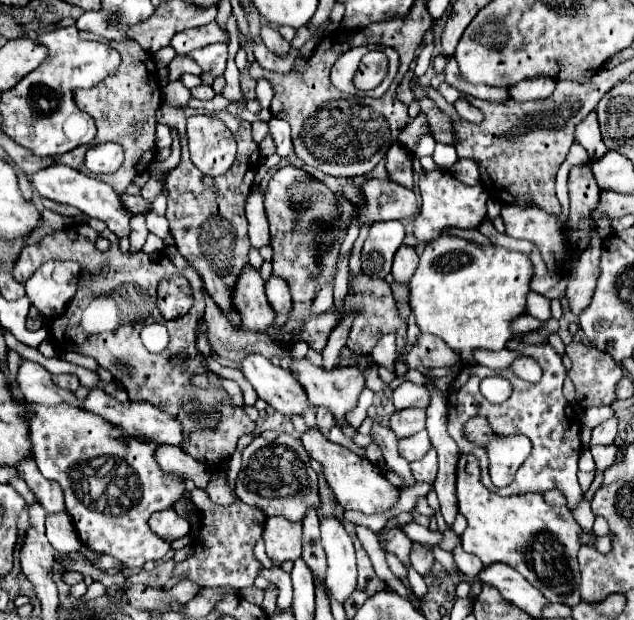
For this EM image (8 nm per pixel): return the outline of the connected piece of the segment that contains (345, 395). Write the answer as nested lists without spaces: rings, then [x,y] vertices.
[[[290,355],[290,359],[292,359],[290,371],[296,375],[296,379],[300,381],[300,385],[306,389],[306,395],[310,397],[310,403],[312,403],[314,407],[326,407],[326,409],[330,409],[330,413],[334,415],[336,425],[340,427],[340,431],[342,431],[346,437],[354,437],[354,435],[356,435],[356,429],[346,421],[346,415],[348,415],[348,411],[352,411],[352,409],[356,407],[358,395],[360,395],[360,391],[362,391],[362,387],[364,387],[364,375],[362,375],[360,367],[358,367],[356,363],[350,363],[350,365],[348,365],[348,367],[344,367],[344,369],[332,369],[332,371],[326,371],[326,369],[322,369],[322,367],[314,367],[306,357],[296,361],[296,359]]]

